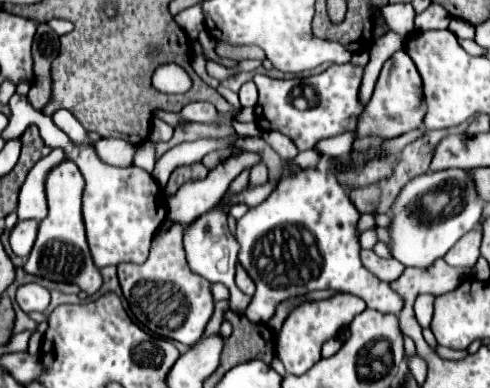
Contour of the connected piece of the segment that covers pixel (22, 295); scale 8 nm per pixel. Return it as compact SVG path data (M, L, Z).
M36 282L22 284L16 290L16 302L24 312L30 312L30 310L44 312L44 308L50 304L50 292Z

